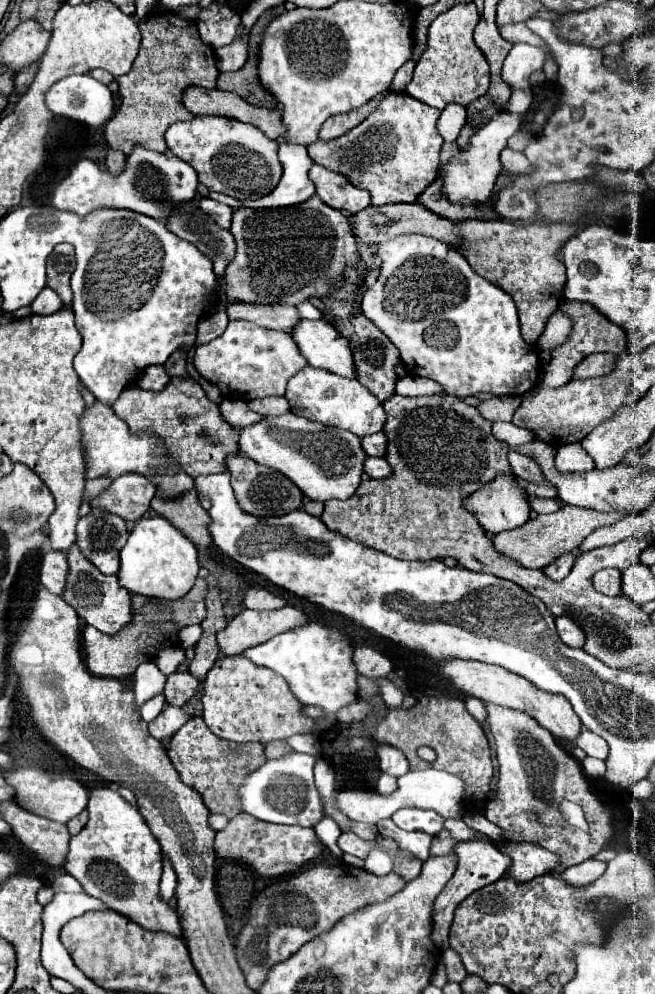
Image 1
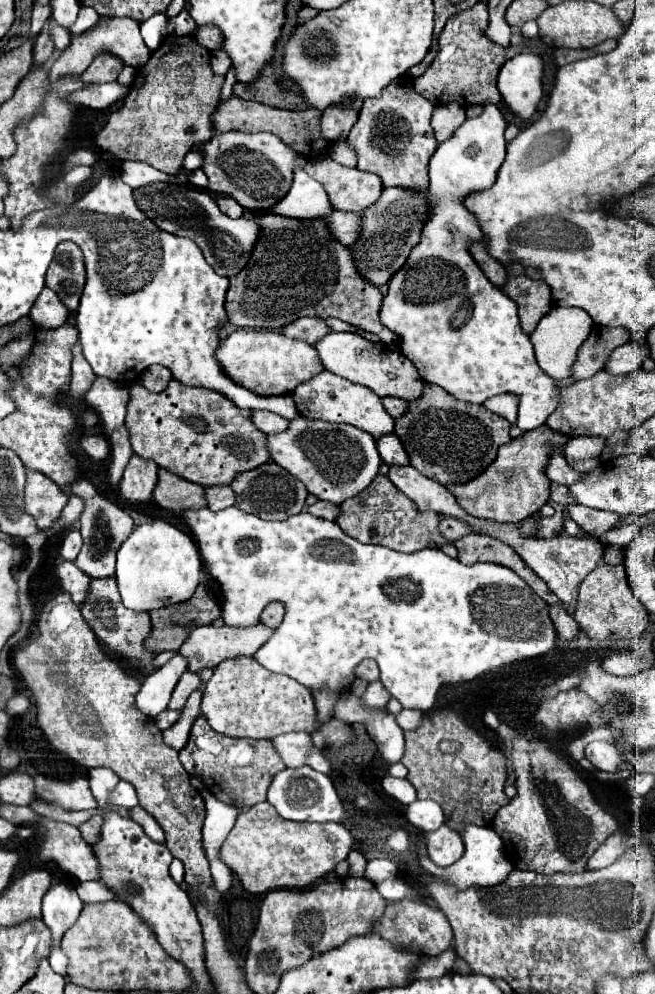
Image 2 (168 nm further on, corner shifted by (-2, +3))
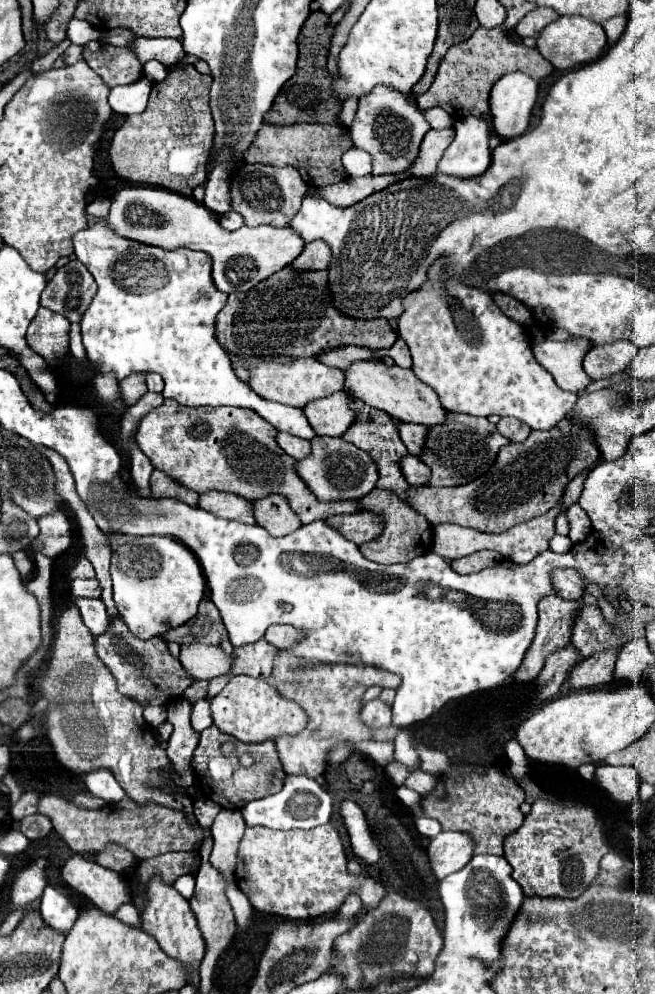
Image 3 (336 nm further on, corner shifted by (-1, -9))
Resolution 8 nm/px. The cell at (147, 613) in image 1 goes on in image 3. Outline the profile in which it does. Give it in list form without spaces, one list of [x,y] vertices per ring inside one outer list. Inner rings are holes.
[[[202,601],[200,609],[194,619],[188,623],[168,631],[164,635],[166,641],[176,641],[178,645],[186,643],[206,643],[206,645],[220,645],[222,639],[228,637],[228,631],[222,623],[220,611],[212,601]]]

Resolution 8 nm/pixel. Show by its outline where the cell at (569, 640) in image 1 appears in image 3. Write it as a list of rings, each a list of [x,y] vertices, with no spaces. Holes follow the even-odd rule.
[[[560,569],[560,573],[556,573],[554,577],[554,585],[556,585],[556,595],[564,599],[580,599],[584,595],[584,585],[578,573],[572,573],[570,569]]]

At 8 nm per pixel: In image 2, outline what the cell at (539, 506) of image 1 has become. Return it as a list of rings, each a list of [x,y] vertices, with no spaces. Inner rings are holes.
[[[565,505],[565,509],[575,523],[579,523],[583,529],[587,529],[595,537],[603,537],[619,521],[615,513],[597,511],[583,505]]]

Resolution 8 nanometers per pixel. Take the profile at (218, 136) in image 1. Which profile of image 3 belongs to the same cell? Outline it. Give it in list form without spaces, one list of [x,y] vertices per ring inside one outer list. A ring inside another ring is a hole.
[[[242,165],[240,171],[232,177],[232,209],[238,211],[246,225],[260,227],[288,227],[294,215],[300,209],[300,203],[308,191],[308,185],[302,181],[300,173],[294,167],[270,167],[270,165]]]

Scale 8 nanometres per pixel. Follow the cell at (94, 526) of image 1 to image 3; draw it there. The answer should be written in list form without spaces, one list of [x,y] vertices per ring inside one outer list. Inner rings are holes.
[[[74,579],[72,581],[72,595],[84,599],[98,599],[100,597],[100,583],[96,579]]]

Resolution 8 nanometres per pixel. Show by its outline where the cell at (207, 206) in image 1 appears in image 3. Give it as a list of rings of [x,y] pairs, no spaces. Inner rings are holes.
[[[228,211],[224,217],[220,217],[220,225],[224,229],[228,229],[228,231],[236,231],[236,229],[240,229],[244,225],[244,217],[240,213],[236,213],[236,211]]]

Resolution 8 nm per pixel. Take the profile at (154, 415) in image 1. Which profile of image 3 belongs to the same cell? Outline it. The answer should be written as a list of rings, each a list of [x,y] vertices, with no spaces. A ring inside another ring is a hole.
[[[174,399],[164,403],[142,417],[136,441],[152,465],[168,473],[184,487],[204,491],[228,491],[244,499],[262,499],[268,495],[282,495],[288,499],[290,509],[302,523],[328,519],[332,515],[358,513],[358,501],[318,501],[316,495],[296,473],[296,459],[284,453],[276,443],[278,431],[252,409],[238,407],[184,407]]]

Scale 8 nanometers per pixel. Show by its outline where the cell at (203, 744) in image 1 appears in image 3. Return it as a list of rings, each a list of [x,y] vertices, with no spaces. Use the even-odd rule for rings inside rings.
[[[210,725],[200,735],[202,737],[200,737],[198,749],[192,757],[192,767],[196,771],[196,777],[202,785],[202,795],[206,799],[212,799],[214,803],[218,803],[224,809],[240,809],[252,799],[266,797],[266,795],[278,793],[282,789],[286,773],[278,761],[274,741],[268,739],[268,741],[260,741],[260,743],[242,743],[242,741],[236,741],[236,737],[232,737],[228,733],[222,733],[216,725]],[[212,761],[222,761],[226,767],[224,771],[228,775],[212,775],[210,773]]]

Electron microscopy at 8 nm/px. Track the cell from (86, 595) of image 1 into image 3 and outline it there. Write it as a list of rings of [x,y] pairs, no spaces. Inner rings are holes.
[[[114,619],[108,627],[108,633],[96,637],[98,657],[106,663],[110,673],[116,677],[118,689],[122,695],[134,699],[142,707],[146,705],[170,705],[176,699],[182,699],[182,693],[194,683],[192,677],[184,671],[182,663],[170,655],[166,641],[160,637],[154,639],[138,639],[130,633],[130,629],[122,623],[122,619]]]

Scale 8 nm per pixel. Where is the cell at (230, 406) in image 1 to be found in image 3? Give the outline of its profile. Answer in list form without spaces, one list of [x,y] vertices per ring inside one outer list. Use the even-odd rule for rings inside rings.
[[[278,433],[276,439],[278,439],[280,447],[282,447],[288,455],[292,455],[294,459],[304,459],[304,457],[308,457],[310,451],[312,451],[310,441],[304,441],[304,439],[300,439],[300,437],[292,437],[292,435],[288,435],[288,433]]]

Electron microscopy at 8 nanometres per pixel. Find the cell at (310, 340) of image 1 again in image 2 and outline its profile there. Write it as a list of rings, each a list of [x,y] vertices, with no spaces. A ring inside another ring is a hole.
[[[329,331],[325,337],[321,337],[315,343],[315,349],[317,349],[319,361],[321,361],[325,371],[331,371],[343,379],[349,379],[351,383],[365,385],[371,391],[375,391],[379,397],[395,395],[395,397],[401,397],[405,401],[411,401],[413,397],[421,395],[421,389],[425,385],[421,381],[417,369],[413,367],[413,363],[409,363],[409,359],[405,355],[389,349],[383,343],[367,341],[357,333]]]

